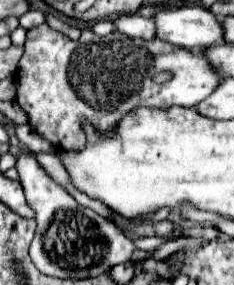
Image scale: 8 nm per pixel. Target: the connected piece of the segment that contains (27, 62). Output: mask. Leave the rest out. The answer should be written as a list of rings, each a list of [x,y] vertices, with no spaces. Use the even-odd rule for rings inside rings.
[[[42,23],[28,31],[26,43],[24,43],[24,55],[16,69],[16,103],[22,107],[22,111],[28,115],[28,125],[46,141],[50,141],[58,149],[74,149],[84,147],[84,133],[80,131],[80,119],[90,119],[96,123],[98,129],[108,131],[116,127],[116,123],[132,111],[136,105],[148,105],[148,107],[194,107],[200,103],[200,99],[208,97],[212,87],[216,87],[216,71],[204,63],[204,55],[176,47],[172,43],[160,43],[160,39],[144,41],[144,39],[130,39],[124,33],[110,33],[108,37],[94,35],[88,27],[82,29],[82,35],[78,41],[68,39],[64,33],[52,29],[48,23]],[[154,73],[170,73],[172,79],[168,83],[154,83]],[[88,95],[94,95],[94,101],[88,99]]]

